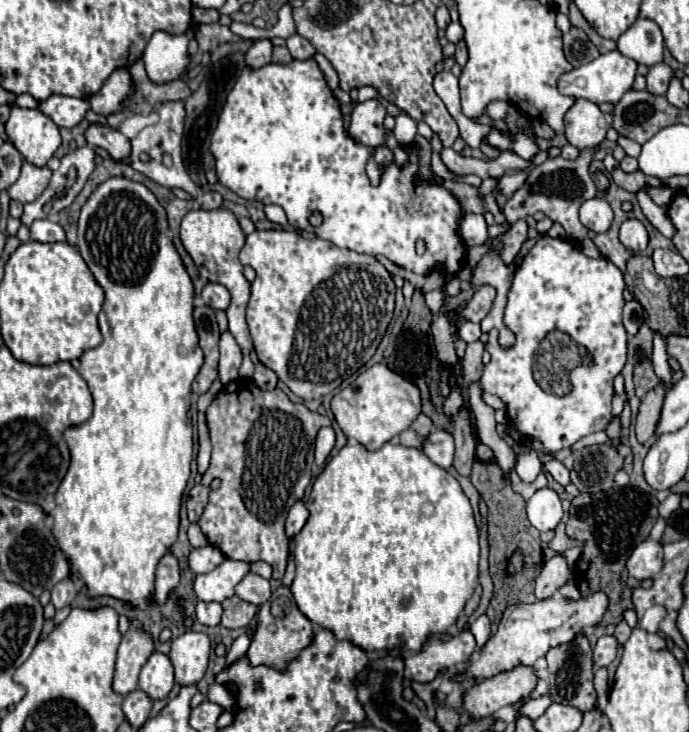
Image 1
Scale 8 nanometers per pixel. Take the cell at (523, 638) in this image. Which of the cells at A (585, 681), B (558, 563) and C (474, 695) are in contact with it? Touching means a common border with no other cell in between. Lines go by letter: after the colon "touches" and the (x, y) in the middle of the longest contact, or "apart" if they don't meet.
A: touches (563, 642)
B: touches (547, 598)
C: touches (503, 670)

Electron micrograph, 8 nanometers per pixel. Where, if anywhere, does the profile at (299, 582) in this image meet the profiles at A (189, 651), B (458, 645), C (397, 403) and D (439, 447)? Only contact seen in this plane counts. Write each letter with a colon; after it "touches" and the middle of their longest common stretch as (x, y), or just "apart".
A: apart
B: touches (422, 648)
C: touches (368, 448)
D: touches (431, 460)

